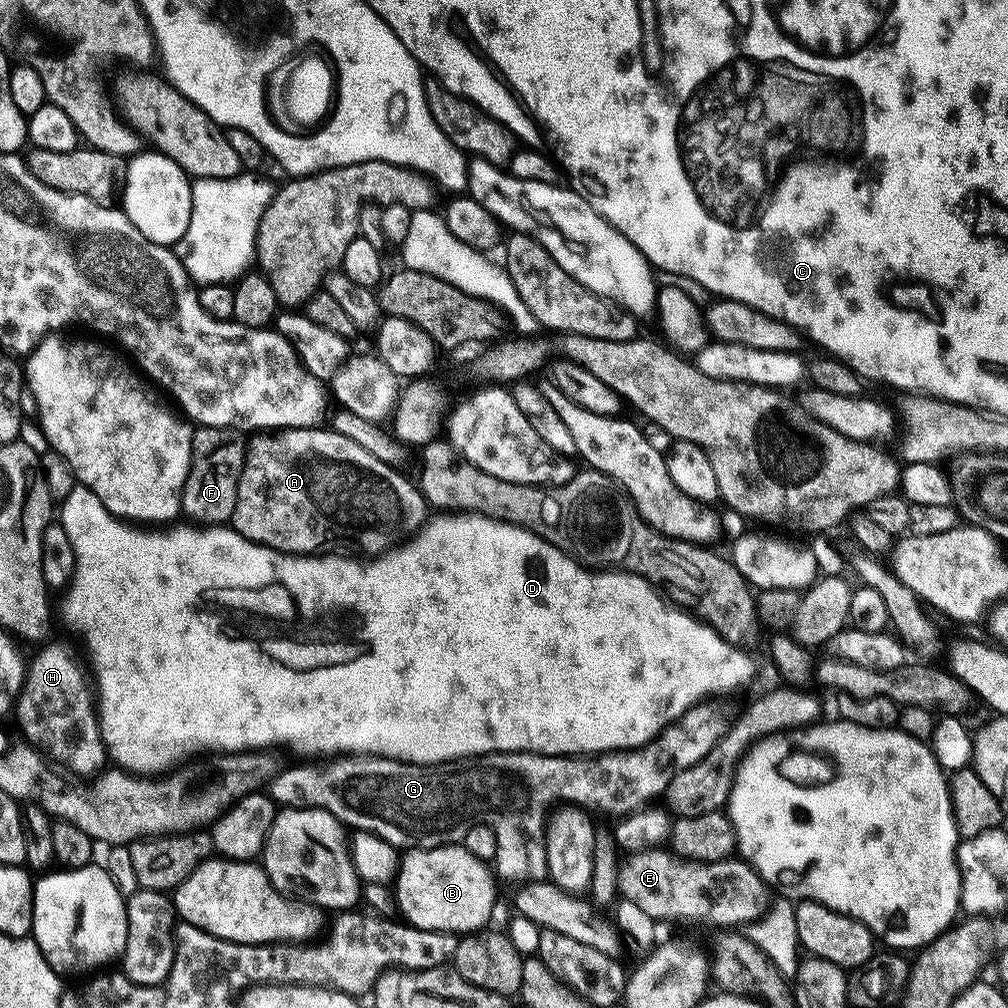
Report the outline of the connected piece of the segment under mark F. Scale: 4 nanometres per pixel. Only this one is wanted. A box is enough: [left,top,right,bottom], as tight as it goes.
[180,426,245,526]

